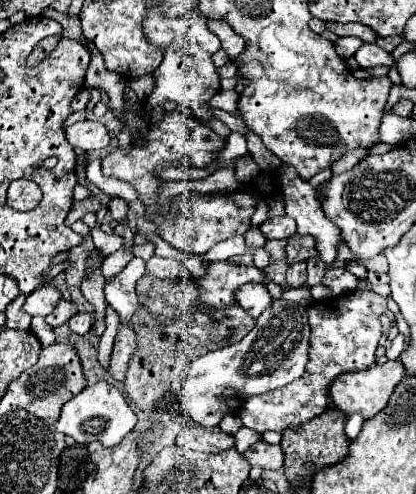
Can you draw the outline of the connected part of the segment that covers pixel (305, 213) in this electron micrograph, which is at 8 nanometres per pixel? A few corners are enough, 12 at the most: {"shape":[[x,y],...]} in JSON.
{"shape":[[294,168],[278,184],[286,216],[298,234],[312,236],[318,258],[332,264],[344,236],[318,202],[316,188]]}

